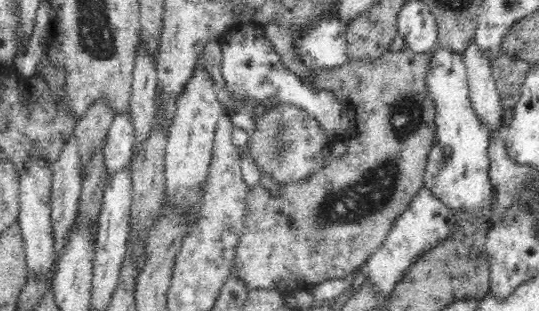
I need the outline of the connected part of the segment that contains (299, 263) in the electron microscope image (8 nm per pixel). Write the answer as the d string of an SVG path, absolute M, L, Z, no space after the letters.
M269 23L263 26L265 35L275 50L281 55L283 64L291 69L295 74L299 75L304 81L312 83L314 88L322 88L326 91L333 91L337 100L346 107L352 116L352 129L345 138L348 145L347 154L341 156L341 158L330 158L325 166L319 169L311 178L303 180L303 182L294 182L287 185L287 190L283 190L279 196L270 196L272 193L268 192L261 183L257 184L257 188L251 188L247 194L247 207L246 207L246 219L243 227L243 234L240 236L234 265L236 268L236 274L242 282L245 282L247 288L250 289L273 289L279 290L279 292L287 292L293 288L299 288L302 291L311 291L315 285L319 285L325 281L331 279L343 279L351 272L357 270L357 268L365 267L369 257L383 244L384 238L387 236L388 230L393 226L394 220L403 214L403 210L409 208L413 196L419 192L424 185L424 174L427 164L427 156L429 156L429 149L432 148L433 142L435 142L435 105L432 101L432 96L427 92L427 83L425 73L428 71L428 64L430 63L430 52L415 54L407 48L403 48L399 51L387 51L382 54L377 60L374 61L357 61L355 59L347 59L345 64L340 67L329 67L325 69L309 69L305 67L305 64L301 62L297 51L294 49L293 33L290 27L285 25Z

